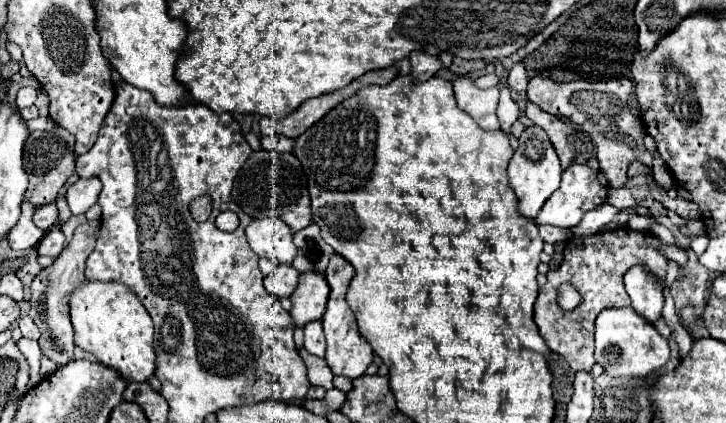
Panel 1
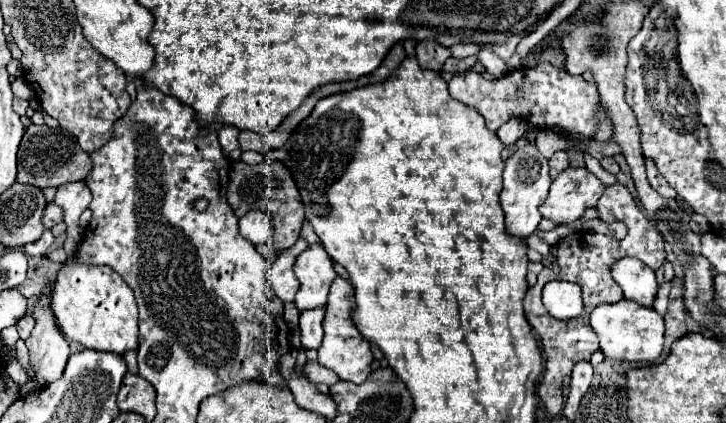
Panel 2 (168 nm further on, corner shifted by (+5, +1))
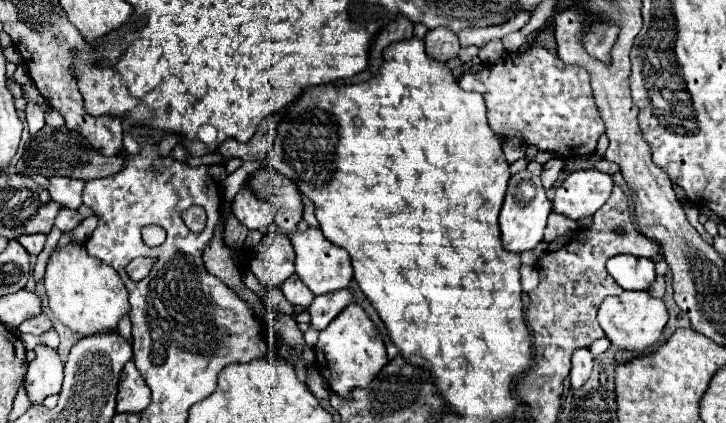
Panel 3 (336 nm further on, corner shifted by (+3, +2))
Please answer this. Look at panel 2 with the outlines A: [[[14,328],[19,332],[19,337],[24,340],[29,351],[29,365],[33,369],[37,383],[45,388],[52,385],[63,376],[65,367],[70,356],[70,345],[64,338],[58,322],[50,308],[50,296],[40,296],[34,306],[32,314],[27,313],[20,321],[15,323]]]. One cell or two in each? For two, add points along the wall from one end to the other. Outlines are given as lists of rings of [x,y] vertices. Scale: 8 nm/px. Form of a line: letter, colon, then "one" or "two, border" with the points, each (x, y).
A: two, border (32, 314), (35, 320), (34, 327), (26, 340)

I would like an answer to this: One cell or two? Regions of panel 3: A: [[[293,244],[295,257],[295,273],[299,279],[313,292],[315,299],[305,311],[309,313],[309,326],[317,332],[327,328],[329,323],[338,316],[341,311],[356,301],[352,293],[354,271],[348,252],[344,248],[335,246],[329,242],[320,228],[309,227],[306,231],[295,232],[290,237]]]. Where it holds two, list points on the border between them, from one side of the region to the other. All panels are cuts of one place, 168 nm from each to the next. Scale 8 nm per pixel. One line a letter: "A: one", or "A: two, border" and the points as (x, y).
A: two, border (350, 287), (342, 287), (315, 296)

